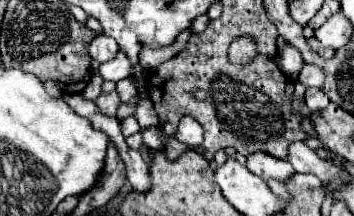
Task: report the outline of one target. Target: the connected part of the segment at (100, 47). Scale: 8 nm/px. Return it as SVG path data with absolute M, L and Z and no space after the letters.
M98 34L92 42L90 42L90 56L94 60L98 60L100 64L102 62L108 62L108 60L114 60L118 54L118 44L116 40L108 38L108 36L102 36Z

